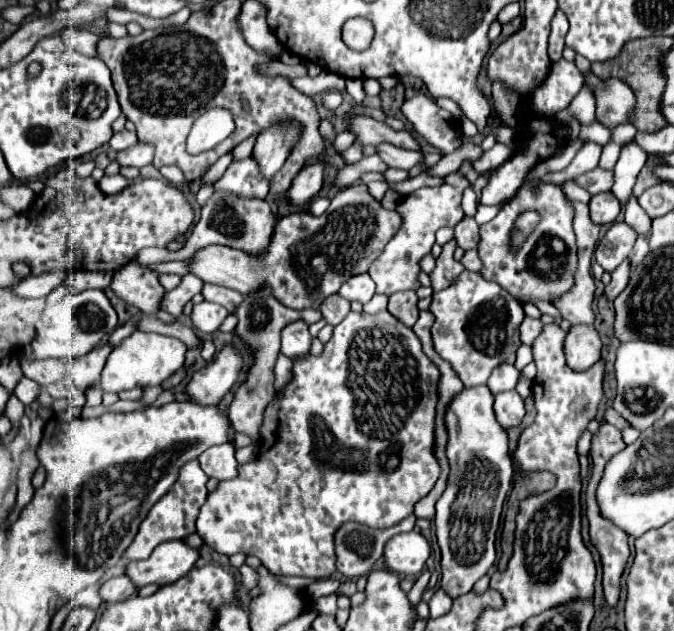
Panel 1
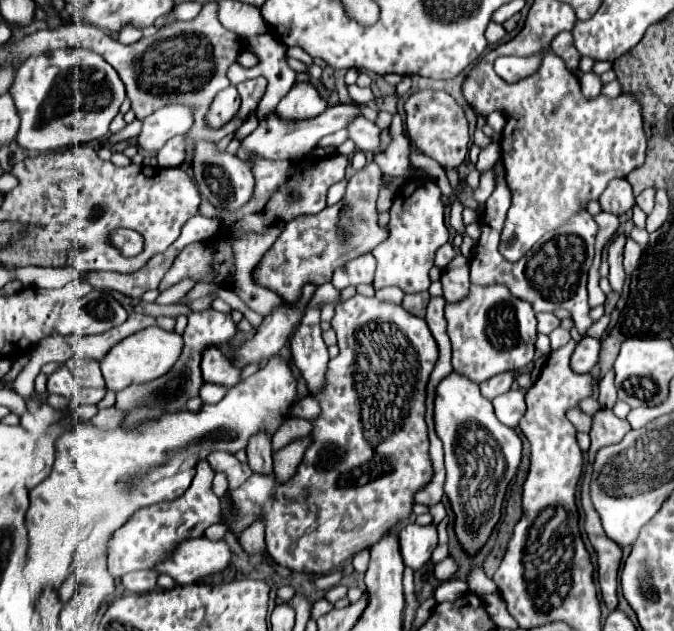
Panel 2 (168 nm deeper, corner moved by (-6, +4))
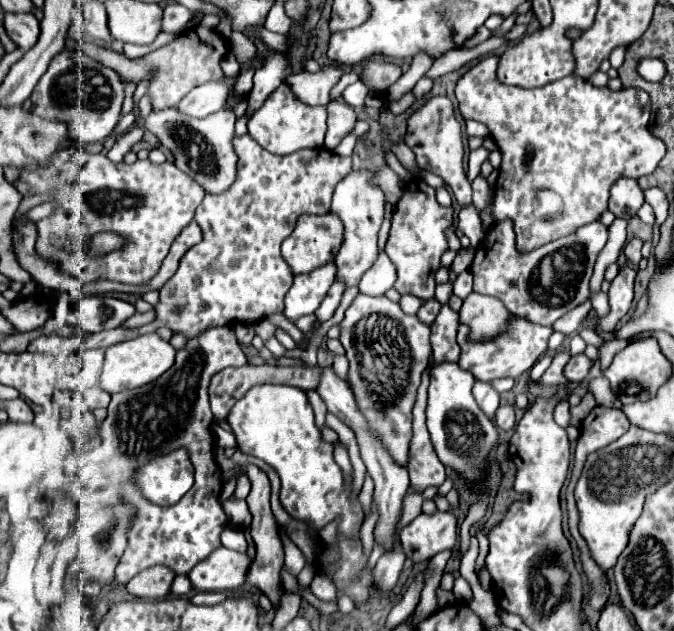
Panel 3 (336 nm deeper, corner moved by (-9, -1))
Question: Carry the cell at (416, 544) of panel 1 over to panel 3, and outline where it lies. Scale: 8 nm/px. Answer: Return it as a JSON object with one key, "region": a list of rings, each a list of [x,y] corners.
{"region":[[[452,510],[416,516],[402,532],[400,540],[412,562],[428,562],[442,550],[452,550],[458,540],[458,520]]]}

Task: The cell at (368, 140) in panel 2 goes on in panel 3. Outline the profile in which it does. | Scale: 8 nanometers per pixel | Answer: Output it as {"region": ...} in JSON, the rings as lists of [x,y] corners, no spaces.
{"region":[[[330,100],[326,106],[328,112],[328,132],[326,132],[326,148],[334,150],[340,140],[344,136],[350,134],[354,122],[356,122],[356,114],[352,110],[352,106],[344,104],[344,102],[336,102]]]}

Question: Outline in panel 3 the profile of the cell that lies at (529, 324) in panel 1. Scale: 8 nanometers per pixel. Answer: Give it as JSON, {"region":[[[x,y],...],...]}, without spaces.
{"region":[[[586,300],[584,304],[578,304],[576,308],[572,308],[572,312],[566,312],[566,316],[562,316],[560,320],[556,320],[554,330],[562,332],[562,334],[566,334],[566,336],[578,332],[580,326],[582,326],[582,322],[586,320],[586,316],[588,316],[590,310],[592,310],[590,300]]]}

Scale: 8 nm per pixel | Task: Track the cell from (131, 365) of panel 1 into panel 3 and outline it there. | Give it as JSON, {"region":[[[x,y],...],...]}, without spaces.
{"region":[[[144,334],[134,340],[126,340],[112,348],[106,348],[104,366],[100,372],[100,388],[106,390],[108,394],[140,388],[156,380],[158,376],[162,376],[174,364],[174,356],[176,356],[176,350],[170,346],[170,342],[162,340],[158,334]]]}

